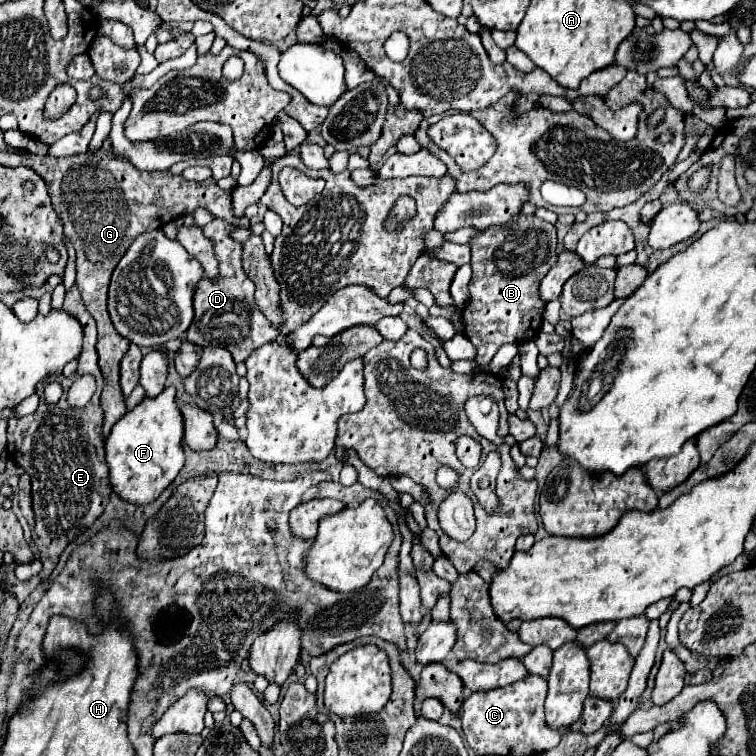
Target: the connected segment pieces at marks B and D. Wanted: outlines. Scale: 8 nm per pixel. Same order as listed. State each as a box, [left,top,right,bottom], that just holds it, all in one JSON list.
[[461,215,557,369],[185,217,279,363]]

